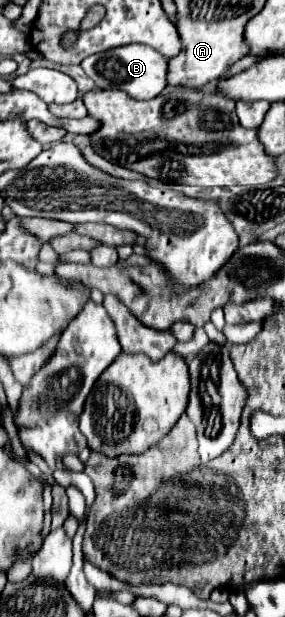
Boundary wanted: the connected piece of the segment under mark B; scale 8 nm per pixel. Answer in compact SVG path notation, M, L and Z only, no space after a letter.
M128 45L84 59L82 69L98 89L120 89L132 99L152 99L166 87L166 63L168 59L148 45Z

